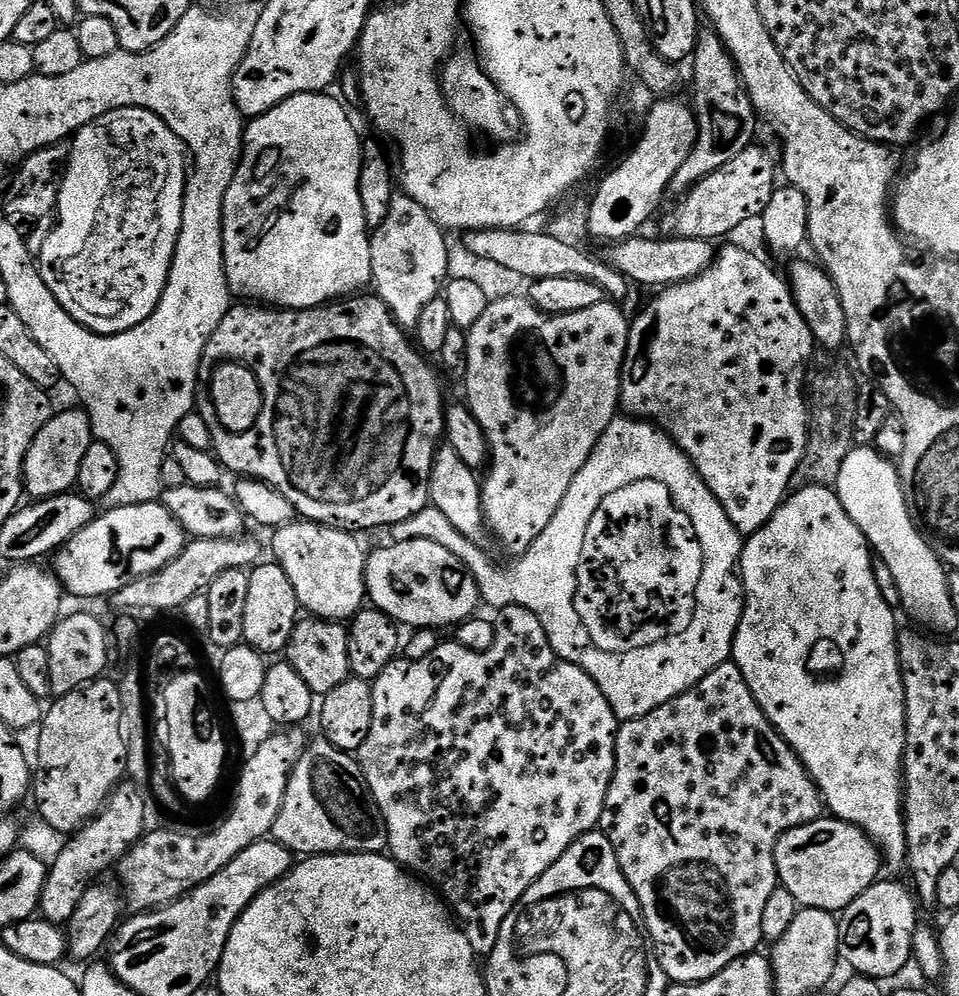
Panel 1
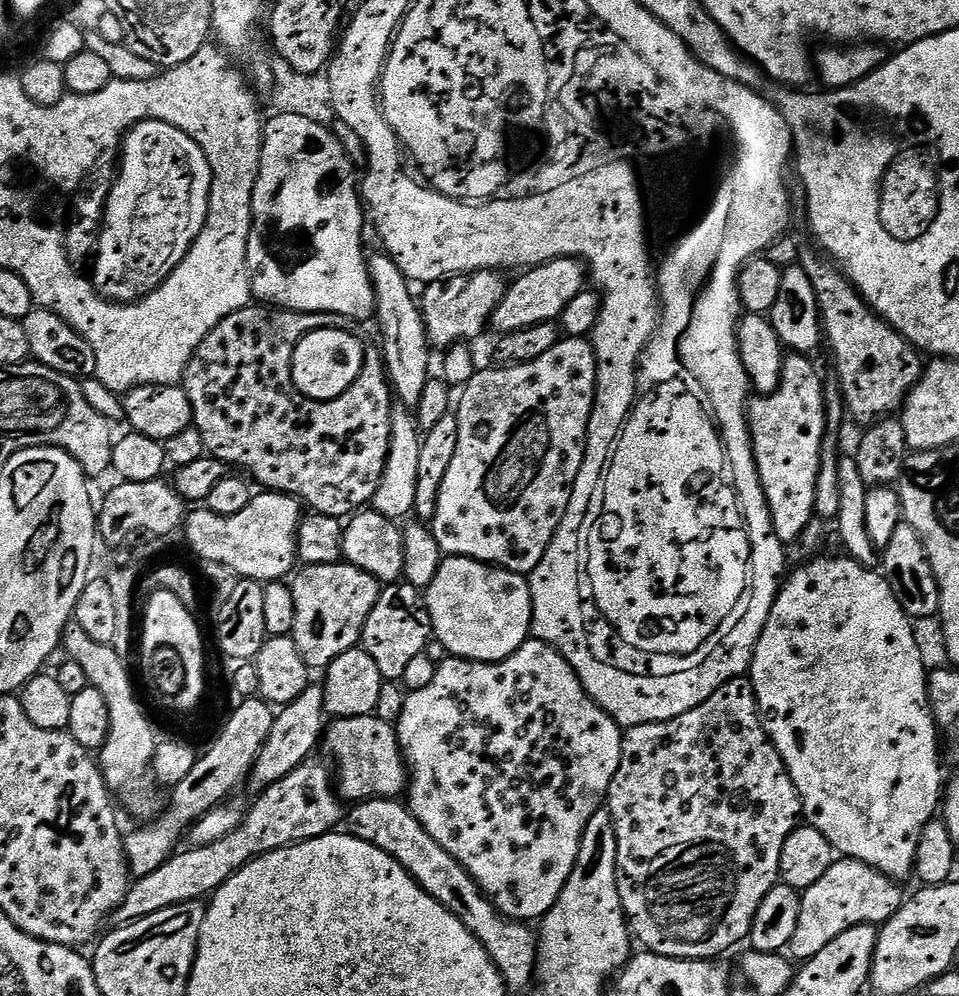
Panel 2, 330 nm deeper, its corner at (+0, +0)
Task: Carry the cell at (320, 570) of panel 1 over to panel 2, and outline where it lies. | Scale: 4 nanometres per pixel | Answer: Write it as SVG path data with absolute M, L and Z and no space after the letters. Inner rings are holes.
M341 562L301 567L291 577L290 587L296 611L292 641L298 646L309 669L324 670L334 662L334 658L338 658L338 654L346 654L346 650L361 643L366 618L370 610L374 610L374 602L378 602L382 584L370 573Z

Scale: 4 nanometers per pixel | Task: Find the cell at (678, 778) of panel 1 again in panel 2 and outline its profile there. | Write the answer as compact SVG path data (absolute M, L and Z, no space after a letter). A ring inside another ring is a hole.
M741 678L730 681L726 686L722 686L710 698L706 698L706 702L702 702L702 706L694 706L694 710L690 710L686 714L682 714L673 720L667 720L661 724L639 724L624 732L624 741L622 742L622 758L618 770L612 779L612 785L608 788L606 797L606 807L612 814L614 822L614 830L616 831L616 841L618 842L618 858L616 859L616 867L622 873L618 882L618 904L624 909L624 915L627 916L631 931L634 933L635 939L640 940L645 949L649 952L656 952L659 956L673 956L679 960L712 960L716 958L719 952L724 952L727 948L735 946L739 940L747 941L749 939L752 923L754 922L754 914L758 914L758 906L762 906L762 898L766 898L766 894L771 888L776 887L780 880L780 859L782 858L782 846L786 846L786 838L801 823L804 814L804 802L800 798L800 791L794 786L794 782L788 773L788 767L784 764L784 759L780 757L780 751L772 745L772 739L768 736L767 730L764 728L764 721L760 718L760 708L756 705L756 692L752 689L751 679Z

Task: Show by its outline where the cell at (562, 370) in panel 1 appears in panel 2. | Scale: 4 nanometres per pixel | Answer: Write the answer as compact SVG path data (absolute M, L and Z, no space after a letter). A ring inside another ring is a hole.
M562 338L554 347L546 350L542 358L534 358L525 364L495 367L481 367L459 393L458 407L454 412L458 422L458 450L454 450L450 470L446 470L446 478L442 478L438 510L430 521L430 529L441 551L448 556L465 556L471 560L480 560L483 564L507 568L509 572L531 574L538 562L542 562L542 554L546 554L546 546L550 546L550 538L554 538L554 530L558 530L562 514L566 514L566 506L570 506L572 484L578 478L578 470L581 469L583 455L586 454L587 424L596 401L596 350L587 339Z

